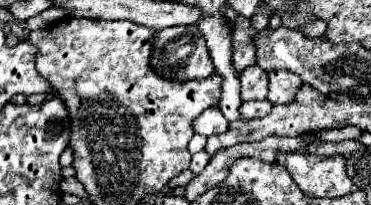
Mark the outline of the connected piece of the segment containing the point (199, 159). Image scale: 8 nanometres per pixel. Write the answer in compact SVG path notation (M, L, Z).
M198 152L198 154L192 154L192 164L190 164L190 170L194 172L194 174L200 174L202 170L204 170L204 166L208 164L208 160L210 160L210 154L208 152Z

